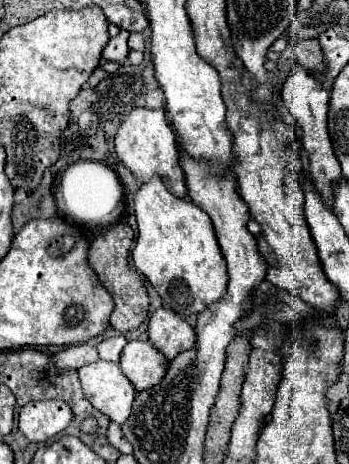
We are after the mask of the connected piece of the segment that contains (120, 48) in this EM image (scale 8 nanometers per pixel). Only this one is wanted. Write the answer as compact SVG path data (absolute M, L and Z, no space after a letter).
M120 30L118 36L110 38L110 42L108 42L108 46L104 48L102 56L104 56L106 60L118 62L118 64L126 62L126 58L128 58L128 44L126 44L126 42L128 42L128 32L126 32L126 30Z

